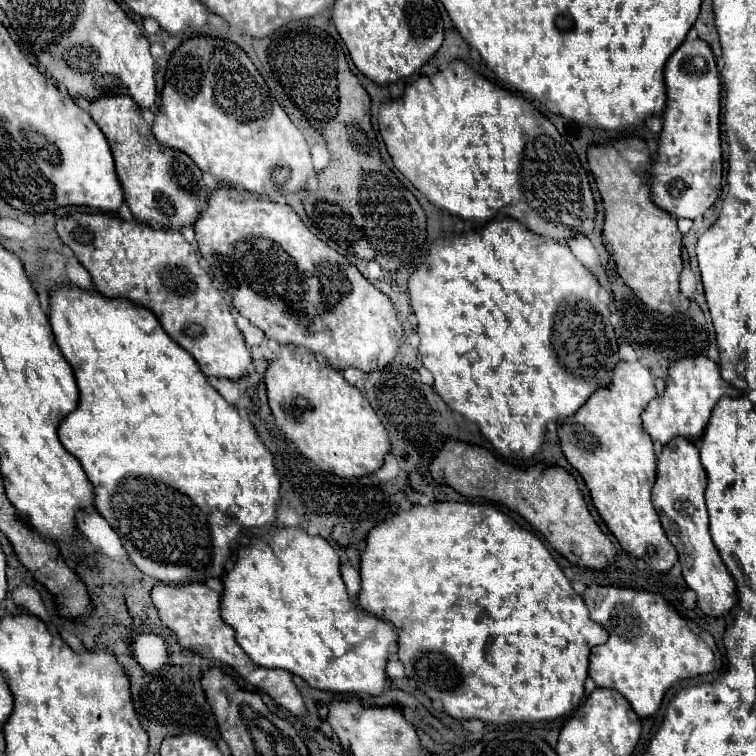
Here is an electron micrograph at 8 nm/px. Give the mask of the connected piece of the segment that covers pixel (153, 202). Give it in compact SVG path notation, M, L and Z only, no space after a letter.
M116 94L96 98L88 106L88 114L100 126L112 148L116 176L134 218L168 230L180 230L184 224L194 224L200 216L200 206L206 202L206 184L200 168L184 152L162 146L152 136L140 106L130 96Z

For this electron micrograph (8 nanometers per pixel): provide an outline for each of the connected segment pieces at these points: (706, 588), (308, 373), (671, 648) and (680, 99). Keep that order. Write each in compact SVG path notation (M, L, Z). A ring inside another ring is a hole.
M674 438L662 448L658 456L652 502L662 520L668 540L678 550L684 580L688 588L696 592L700 610L708 616L720 616L722 612L730 612L736 606L738 596L736 596L734 578L726 570L710 538L704 490L706 490L706 470L700 464L700 454L696 444L686 438Z
M284 344L278 352L274 352L266 368L264 382L276 426L298 446L298 450L308 460L318 464L322 470L334 472L340 478L360 478L376 472L382 466L386 452L390 452L388 434L382 422L378 420L376 412L372 410L370 402L362 396L362 392L356 386L344 380L340 370L332 366L320 366L312 352Z
M590 586L584 592L590 618L598 624L614 624L606 644L590 650L590 670L596 686L618 690L638 716L652 716L666 690L682 680L716 672L722 656L708 634L680 616L660 594L618 586Z
M686 40L666 62L664 82L668 100L662 112L662 132L658 140L658 154L650 166L650 198L664 212L676 218L694 220L702 216L720 196L722 190L722 146L720 146L720 96L722 82L716 68L716 58L704 40ZM670 158L678 158L678 164L670 164Z

